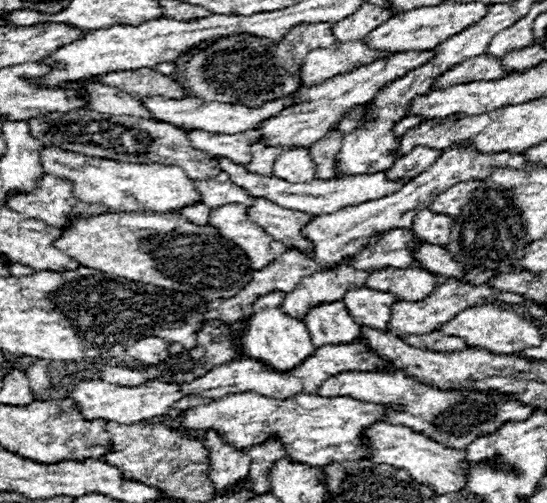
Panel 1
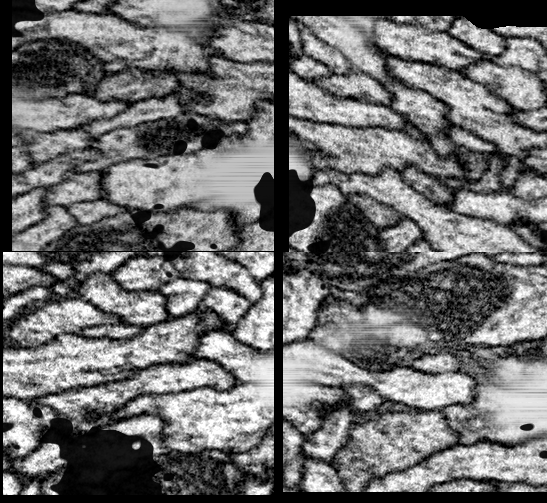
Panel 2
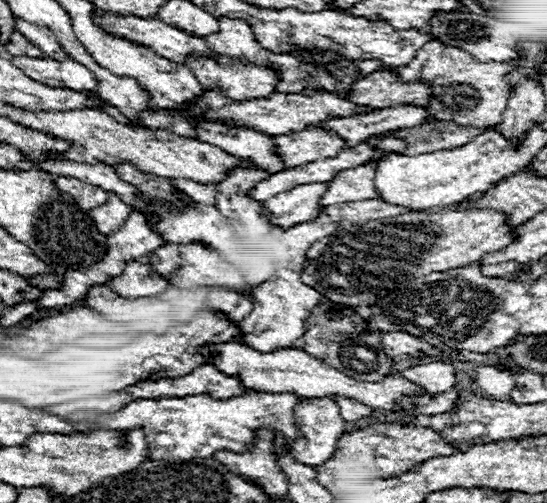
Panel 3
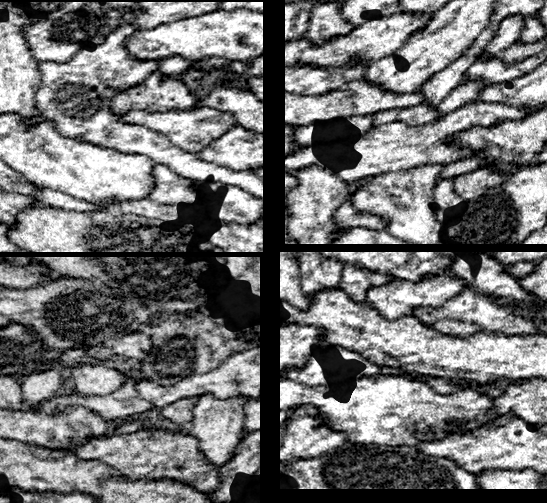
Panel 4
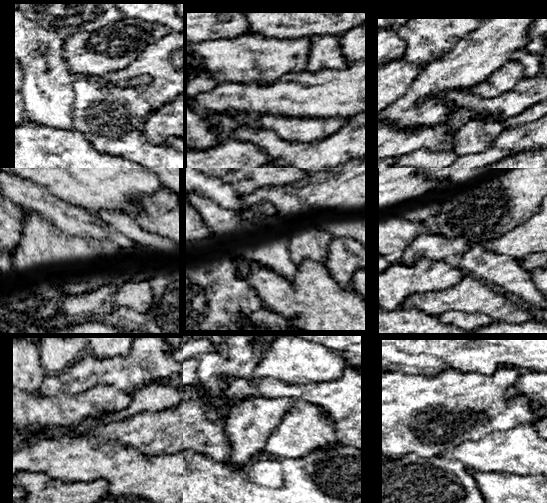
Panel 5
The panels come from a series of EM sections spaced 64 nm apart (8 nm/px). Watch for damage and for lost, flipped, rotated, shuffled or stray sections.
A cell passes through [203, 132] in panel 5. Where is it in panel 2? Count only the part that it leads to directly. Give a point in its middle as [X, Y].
[131, 84]

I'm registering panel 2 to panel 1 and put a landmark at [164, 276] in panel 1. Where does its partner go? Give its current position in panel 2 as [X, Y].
[391, 265]

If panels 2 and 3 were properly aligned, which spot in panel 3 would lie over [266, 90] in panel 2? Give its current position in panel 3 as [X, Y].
[528, 91]

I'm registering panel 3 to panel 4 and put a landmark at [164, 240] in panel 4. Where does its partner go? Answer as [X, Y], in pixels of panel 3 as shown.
[371, 238]

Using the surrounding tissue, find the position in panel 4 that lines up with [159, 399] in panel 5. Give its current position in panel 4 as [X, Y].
[138, 428]

